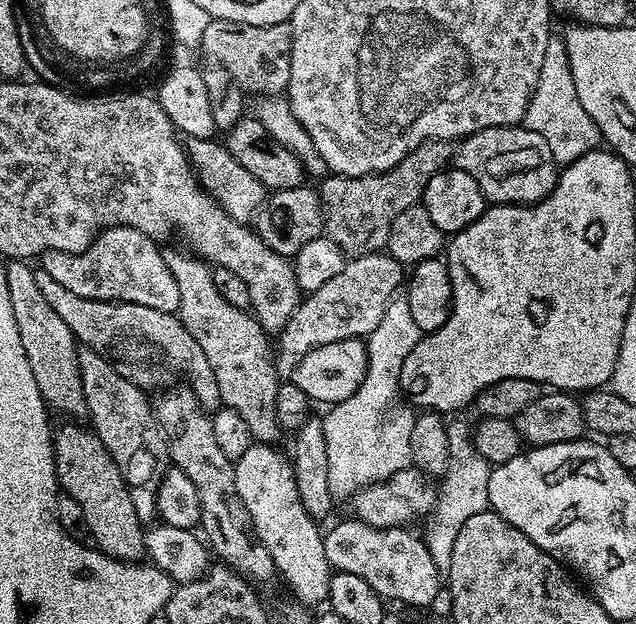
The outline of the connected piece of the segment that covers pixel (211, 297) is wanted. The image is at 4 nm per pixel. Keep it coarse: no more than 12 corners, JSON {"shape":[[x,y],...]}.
{"shape":[[162,248],[177,312],[209,357],[222,406],[274,444],[281,377],[268,332],[213,285]]}

